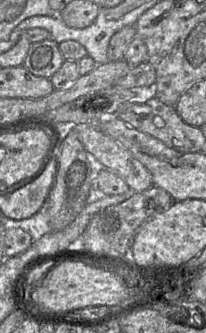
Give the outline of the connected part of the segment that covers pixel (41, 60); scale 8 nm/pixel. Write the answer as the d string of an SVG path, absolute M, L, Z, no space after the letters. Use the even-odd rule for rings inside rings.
M49 38L31 44L23 66L36 76L50 79L60 69L64 61L59 44Z

